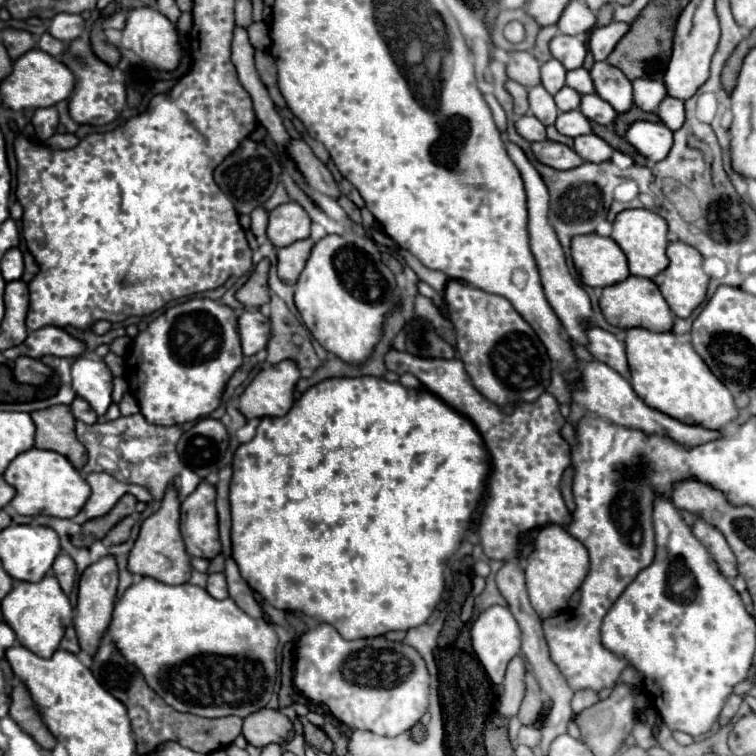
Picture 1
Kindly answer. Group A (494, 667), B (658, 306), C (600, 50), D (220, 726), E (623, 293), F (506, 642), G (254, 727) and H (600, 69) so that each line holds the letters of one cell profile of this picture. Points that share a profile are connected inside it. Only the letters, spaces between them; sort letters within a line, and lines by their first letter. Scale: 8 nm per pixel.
A F
B E
C
D
G
H

